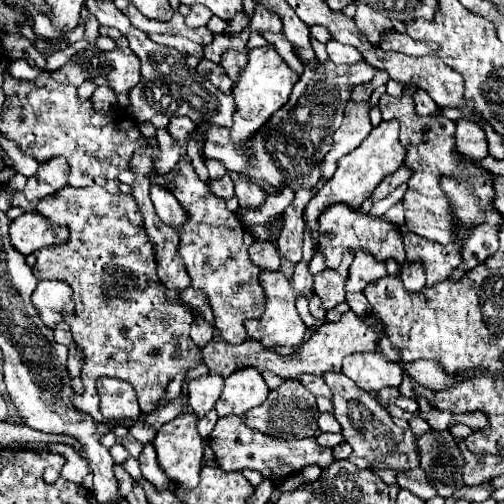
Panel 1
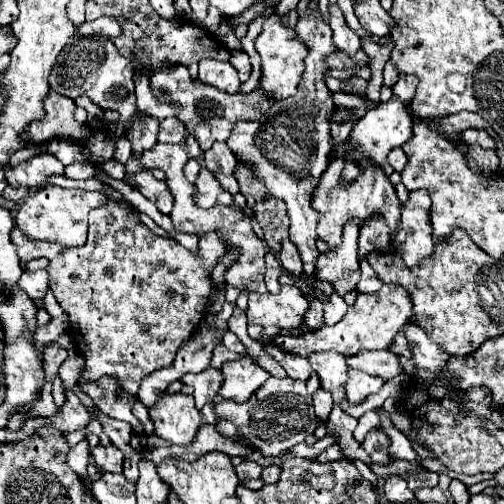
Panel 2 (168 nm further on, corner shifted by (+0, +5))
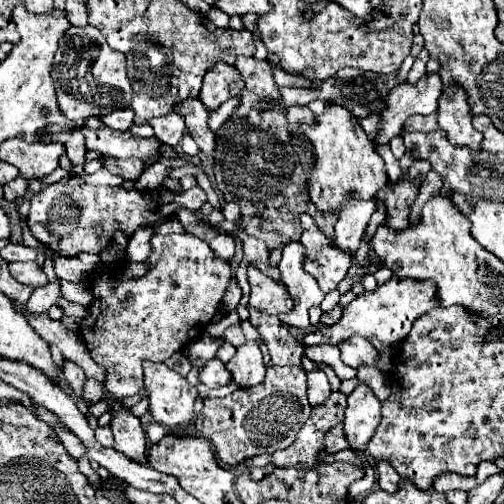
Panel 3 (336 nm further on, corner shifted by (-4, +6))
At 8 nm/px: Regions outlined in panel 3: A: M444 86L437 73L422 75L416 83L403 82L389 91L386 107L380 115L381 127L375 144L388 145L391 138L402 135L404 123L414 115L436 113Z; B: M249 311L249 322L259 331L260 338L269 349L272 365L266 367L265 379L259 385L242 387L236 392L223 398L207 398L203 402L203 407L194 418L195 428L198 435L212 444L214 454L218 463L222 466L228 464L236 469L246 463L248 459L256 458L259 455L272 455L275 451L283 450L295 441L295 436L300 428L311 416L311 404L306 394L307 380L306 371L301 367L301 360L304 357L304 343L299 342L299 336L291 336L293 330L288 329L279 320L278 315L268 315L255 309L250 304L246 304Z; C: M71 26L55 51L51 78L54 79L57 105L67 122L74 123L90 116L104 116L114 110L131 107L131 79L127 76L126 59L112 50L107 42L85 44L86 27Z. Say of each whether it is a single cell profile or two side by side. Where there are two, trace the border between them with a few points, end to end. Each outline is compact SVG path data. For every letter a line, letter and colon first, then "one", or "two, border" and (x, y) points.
A: one
B: two, border (272, 365), (297, 365), (300, 367)
C: one

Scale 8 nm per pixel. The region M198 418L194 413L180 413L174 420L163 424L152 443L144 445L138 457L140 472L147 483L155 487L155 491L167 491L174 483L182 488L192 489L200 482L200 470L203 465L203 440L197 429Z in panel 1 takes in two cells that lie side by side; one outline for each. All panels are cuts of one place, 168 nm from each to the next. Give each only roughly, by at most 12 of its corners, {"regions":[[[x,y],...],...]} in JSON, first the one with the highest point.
{"regions":[[[194,413],[163,424],[152,441],[171,484],[200,482],[203,440]],[[152,443],[144,445],[138,461],[143,479],[155,491],[172,486],[159,466]]]}

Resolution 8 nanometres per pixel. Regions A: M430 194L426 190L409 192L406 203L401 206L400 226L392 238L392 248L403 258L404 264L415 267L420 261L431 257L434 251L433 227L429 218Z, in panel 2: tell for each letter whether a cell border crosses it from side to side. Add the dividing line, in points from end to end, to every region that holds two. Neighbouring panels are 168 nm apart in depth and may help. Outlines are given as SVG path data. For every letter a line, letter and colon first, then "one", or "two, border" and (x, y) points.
A: one

